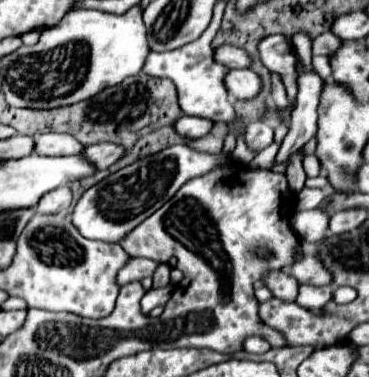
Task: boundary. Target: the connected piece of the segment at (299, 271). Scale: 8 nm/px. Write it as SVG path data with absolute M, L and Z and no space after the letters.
M306 255L302 261L294 263L290 267L290 275L298 279L300 285L328 285L332 283L332 275L326 271L326 267L318 261L316 255Z

